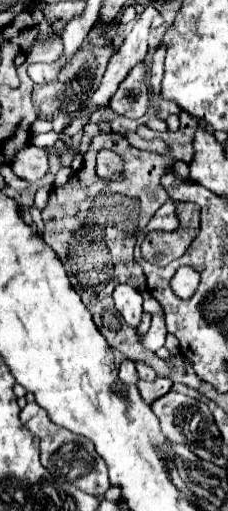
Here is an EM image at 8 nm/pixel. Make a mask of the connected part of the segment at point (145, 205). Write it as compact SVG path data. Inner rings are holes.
M119 133L97 135L91 141L89 151L85 153L85 167L81 171L75 171L63 187L51 191L49 205L43 209L43 237L65 263L65 271L69 275L71 285L83 297L83 303L91 311L97 329L105 335L107 343L113 349L121 351L131 361L147 363L157 371L159 377L169 377L173 383L183 383L203 393L203 381L197 377L193 365L183 355L171 355L169 359L161 359L151 351L143 351L137 341L137 331L123 323L121 315L111 303L111 293L117 285L139 285L137 275L141 273L141 267L133 259L135 237L149 223L155 211L165 201L169 201L167 191L159 191L159 187L143 187L143 173L161 169L161 163L161 157L135 149ZM99 149L111 149L123 155L127 175L123 183L103 183L95 175L95 155Z

